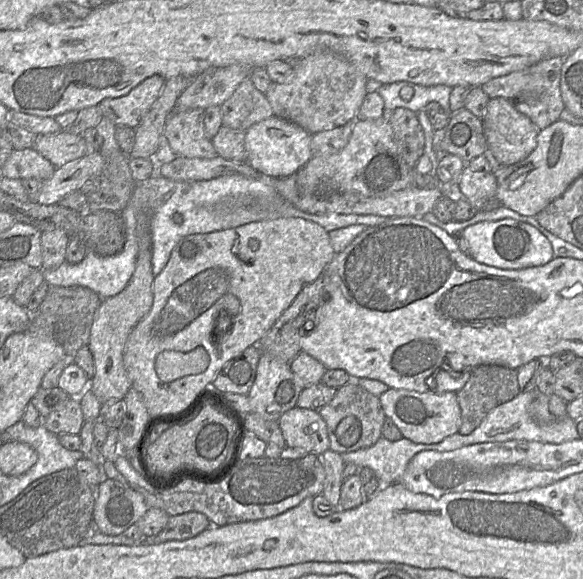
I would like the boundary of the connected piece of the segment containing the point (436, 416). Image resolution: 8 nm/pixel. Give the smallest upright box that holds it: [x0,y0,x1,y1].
[379,388,461,444]

